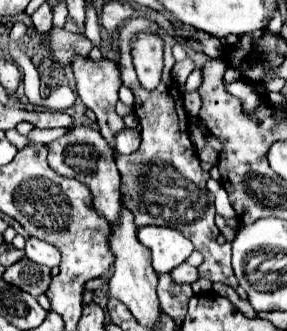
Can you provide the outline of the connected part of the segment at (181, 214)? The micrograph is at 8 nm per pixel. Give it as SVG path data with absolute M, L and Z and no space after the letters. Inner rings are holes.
M133 18L119 32L119 50L121 50L121 78L127 88L135 94L135 114L141 122L141 146L137 152L129 156L117 156L117 168L121 172L121 196L123 204L135 216L137 226L169 226L183 232L195 246L197 252L203 254L203 264L199 266L199 278L207 278L211 282L223 282L231 288L237 288L237 278L231 268L231 246L219 246L217 236L219 228L215 226L215 206L213 194L205 188L209 180L209 172L201 170L195 146L189 140L187 124L189 116L183 110L183 94L177 88L177 82L171 78L171 68L175 58L171 56L171 48L175 46L173 34L159 32L159 26L147 18ZM139 32L155 32L163 40L165 66L161 82L155 90L143 90L133 68L131 60L131 40ZM179 104L181 104L181 124L179 124Z

